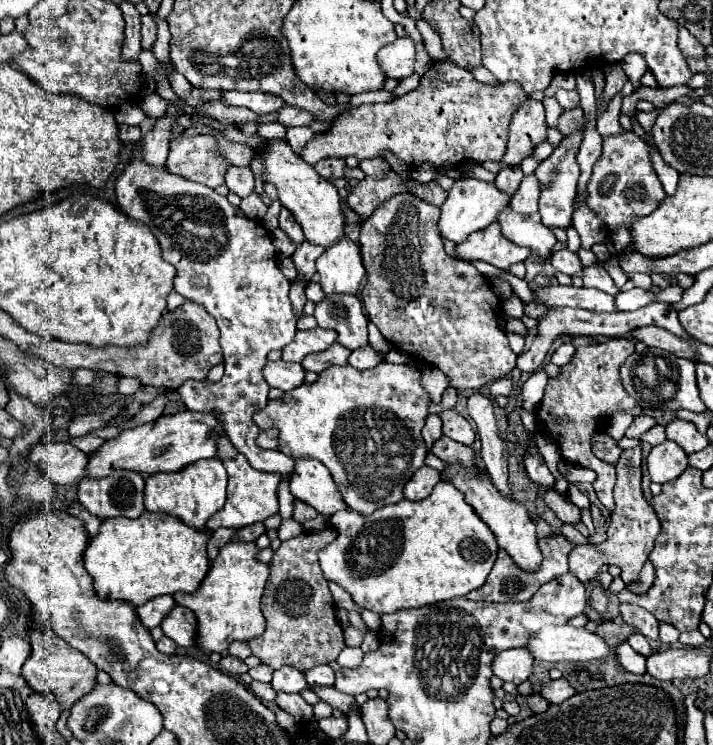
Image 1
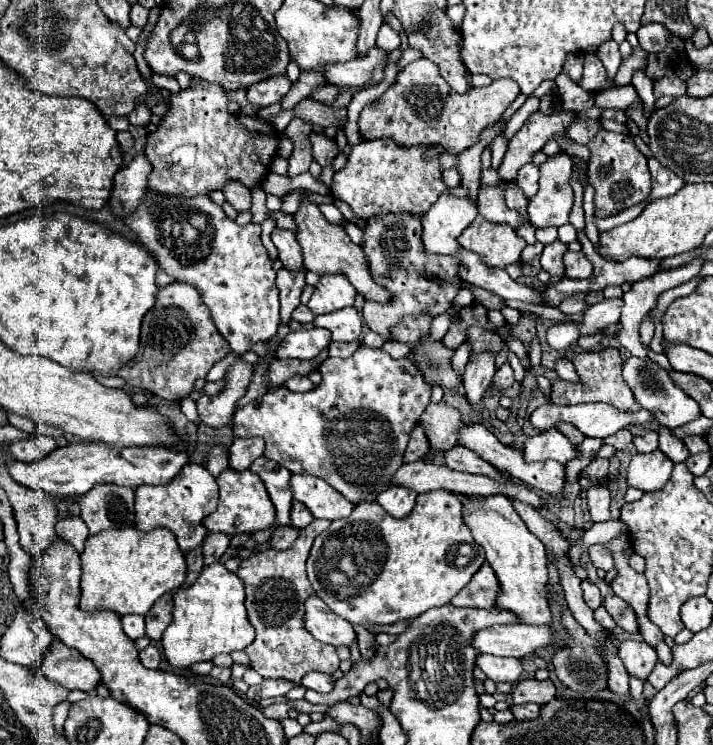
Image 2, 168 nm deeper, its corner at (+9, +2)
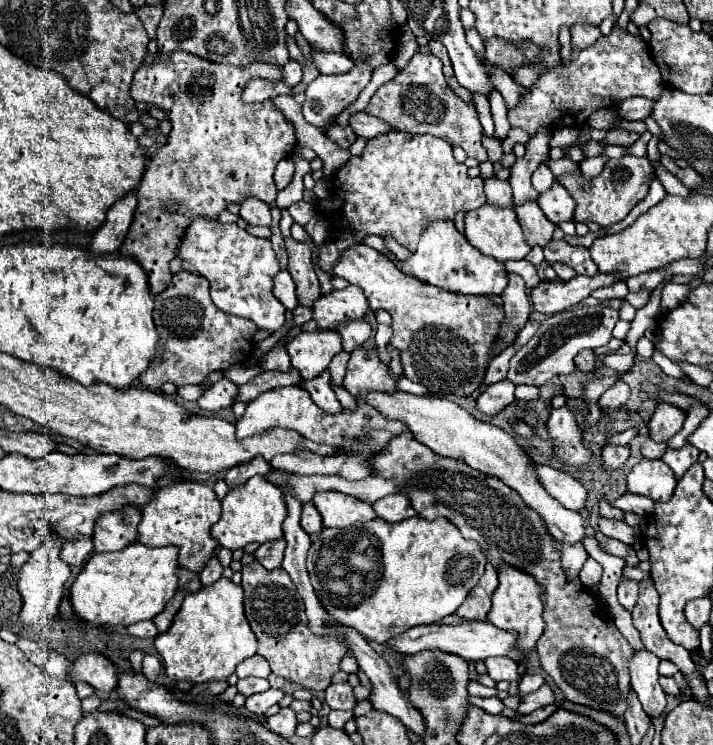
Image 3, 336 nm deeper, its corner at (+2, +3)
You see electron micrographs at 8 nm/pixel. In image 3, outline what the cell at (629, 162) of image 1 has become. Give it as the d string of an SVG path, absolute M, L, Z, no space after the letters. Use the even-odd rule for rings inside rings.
M624 154L618 160L608 160L604 170L594 180L586 180L581 176L560 176L558 178L576 200L576 220L588 222L594 220L600 226L610 226L626 218L626 214L648 194L648 186L654 180L654 168L646 158L638 158L632 154Z

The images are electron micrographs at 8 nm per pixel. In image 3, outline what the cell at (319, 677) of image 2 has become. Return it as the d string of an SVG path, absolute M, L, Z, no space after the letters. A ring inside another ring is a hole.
M348 682L330 684L324 692L324 702L336 710L352 710L356 706L356 698L354 698L352 686Z

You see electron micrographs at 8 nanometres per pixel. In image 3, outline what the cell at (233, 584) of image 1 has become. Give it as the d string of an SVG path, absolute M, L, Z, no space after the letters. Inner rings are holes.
M228 578L200 588L188 594L182 602L180 612L174 616L168 632L158 634L154 646L162 656L166 674L172 680L190 680L194 684L228 678L236 664L254 656L258 648L258 638L254 636L246 616L244 616L244 590Z

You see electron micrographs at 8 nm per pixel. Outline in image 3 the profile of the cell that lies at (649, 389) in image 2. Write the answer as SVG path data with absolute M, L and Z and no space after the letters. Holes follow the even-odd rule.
M658 402L648 424L650 438L656 438L658 442L672 438L676 432L682 430L684 418L686 414L678 406L672 406L668 402Z

